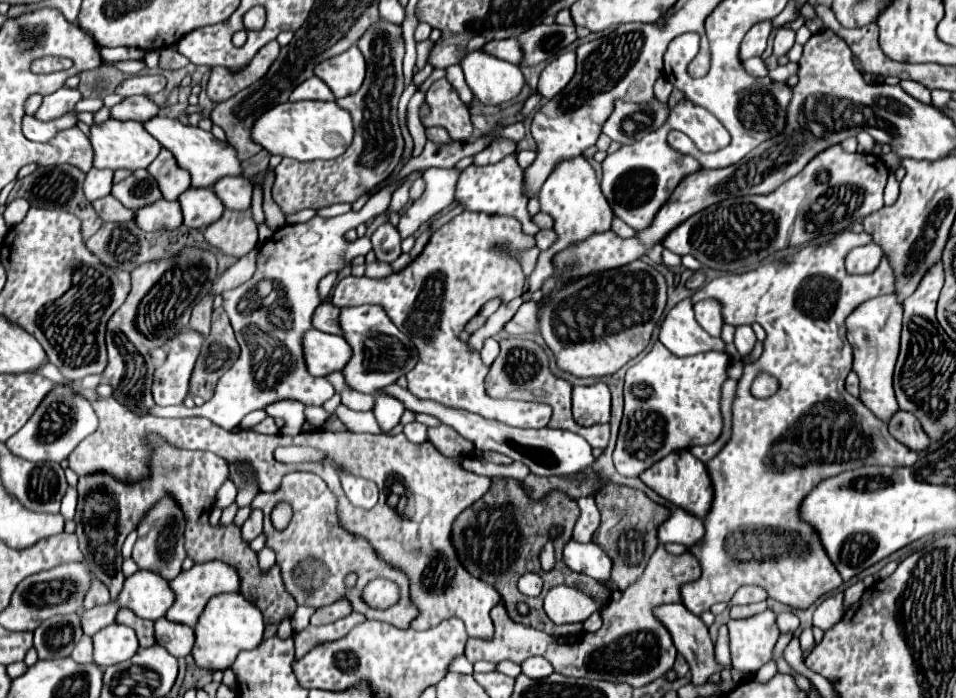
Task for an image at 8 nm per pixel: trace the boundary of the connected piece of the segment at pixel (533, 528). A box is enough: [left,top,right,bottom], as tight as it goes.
[452,477,606,637]

